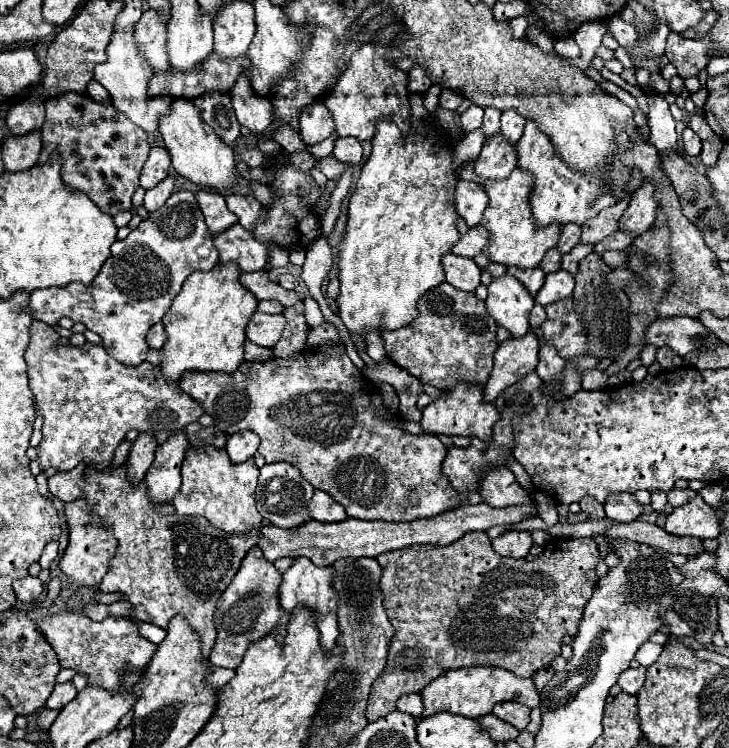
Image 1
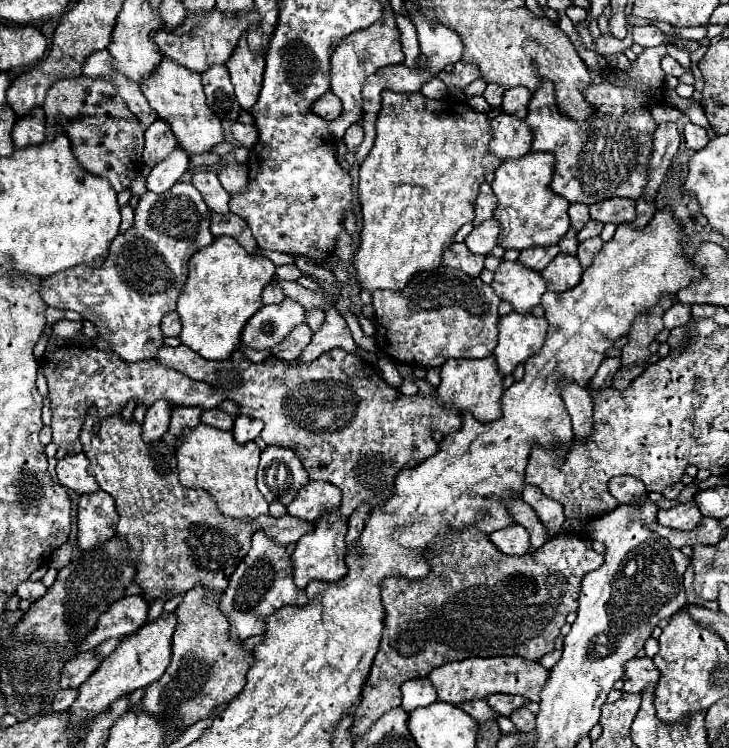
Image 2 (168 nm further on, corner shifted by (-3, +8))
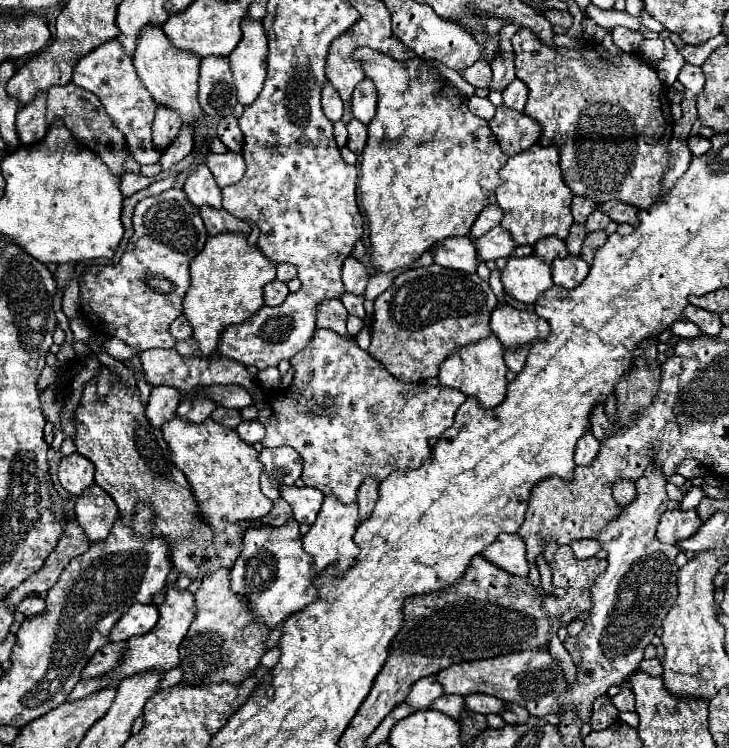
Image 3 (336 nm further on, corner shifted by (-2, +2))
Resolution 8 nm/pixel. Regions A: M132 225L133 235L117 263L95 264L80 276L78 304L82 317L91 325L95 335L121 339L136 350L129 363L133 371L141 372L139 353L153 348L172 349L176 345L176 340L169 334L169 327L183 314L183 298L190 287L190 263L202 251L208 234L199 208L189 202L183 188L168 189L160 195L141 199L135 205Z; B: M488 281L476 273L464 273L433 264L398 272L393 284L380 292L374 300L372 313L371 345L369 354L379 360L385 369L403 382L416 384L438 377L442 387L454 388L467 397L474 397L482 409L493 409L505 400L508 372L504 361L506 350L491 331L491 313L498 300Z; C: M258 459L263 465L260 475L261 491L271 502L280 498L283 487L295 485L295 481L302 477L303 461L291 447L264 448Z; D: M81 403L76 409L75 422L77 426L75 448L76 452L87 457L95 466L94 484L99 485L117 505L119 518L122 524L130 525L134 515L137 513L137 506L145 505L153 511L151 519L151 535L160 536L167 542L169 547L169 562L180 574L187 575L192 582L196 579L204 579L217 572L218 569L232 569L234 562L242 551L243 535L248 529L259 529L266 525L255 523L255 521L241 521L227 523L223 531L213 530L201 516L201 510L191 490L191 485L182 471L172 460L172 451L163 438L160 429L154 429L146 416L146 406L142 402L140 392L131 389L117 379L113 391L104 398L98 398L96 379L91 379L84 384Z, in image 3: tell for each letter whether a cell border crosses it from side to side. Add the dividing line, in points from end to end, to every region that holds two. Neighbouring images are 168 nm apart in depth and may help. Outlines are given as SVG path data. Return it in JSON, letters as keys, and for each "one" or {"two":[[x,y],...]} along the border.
{"A":"one","B":{"two":[[494,334],[490,334],[477,342],[469,343],[457,349],[438,367],[438,376]]},"C":"one","D":"one"}

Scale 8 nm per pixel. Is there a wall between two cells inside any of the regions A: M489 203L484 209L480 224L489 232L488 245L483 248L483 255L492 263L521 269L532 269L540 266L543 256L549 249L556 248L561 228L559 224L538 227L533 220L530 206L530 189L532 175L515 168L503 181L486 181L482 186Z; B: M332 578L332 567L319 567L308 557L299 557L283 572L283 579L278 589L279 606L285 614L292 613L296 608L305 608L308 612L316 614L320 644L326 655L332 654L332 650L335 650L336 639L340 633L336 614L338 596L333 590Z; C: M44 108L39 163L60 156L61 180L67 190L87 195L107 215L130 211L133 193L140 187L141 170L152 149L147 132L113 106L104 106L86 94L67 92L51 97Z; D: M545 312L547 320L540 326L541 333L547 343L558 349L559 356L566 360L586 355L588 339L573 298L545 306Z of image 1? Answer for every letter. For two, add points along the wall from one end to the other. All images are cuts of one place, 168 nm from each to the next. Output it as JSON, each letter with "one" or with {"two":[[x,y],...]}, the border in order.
{"A":"one","B":"one","C":"one","D":"one"}

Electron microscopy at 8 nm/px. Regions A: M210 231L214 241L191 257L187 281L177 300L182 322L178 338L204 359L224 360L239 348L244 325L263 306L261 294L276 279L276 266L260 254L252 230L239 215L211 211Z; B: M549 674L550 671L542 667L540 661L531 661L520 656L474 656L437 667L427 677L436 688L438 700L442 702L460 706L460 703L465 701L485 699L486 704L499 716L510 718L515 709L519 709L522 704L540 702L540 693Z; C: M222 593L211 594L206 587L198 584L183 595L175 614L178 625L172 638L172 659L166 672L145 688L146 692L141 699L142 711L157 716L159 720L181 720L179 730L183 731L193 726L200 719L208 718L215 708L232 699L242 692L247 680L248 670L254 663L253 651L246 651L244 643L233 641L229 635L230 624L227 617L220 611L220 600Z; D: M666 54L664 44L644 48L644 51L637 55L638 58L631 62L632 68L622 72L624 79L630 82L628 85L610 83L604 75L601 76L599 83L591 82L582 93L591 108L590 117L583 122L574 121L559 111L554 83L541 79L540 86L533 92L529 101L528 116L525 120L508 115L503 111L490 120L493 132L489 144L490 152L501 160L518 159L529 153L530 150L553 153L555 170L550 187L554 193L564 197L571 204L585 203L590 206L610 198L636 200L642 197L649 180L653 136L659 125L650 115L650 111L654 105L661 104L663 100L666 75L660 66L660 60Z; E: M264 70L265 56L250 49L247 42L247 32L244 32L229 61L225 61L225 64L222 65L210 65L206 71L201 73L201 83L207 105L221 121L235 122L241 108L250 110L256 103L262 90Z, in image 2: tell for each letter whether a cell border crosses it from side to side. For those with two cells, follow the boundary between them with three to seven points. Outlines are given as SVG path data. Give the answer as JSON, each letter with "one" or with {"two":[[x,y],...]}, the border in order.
{"A":{"two":[[215,238],[222,235],[232,236],[250,252],[259,253]]},"B":{"two":[[484,698],[489,694],[500,692],[521,695],[529,701]]},"C":"one","D":{"two":[[525,120],[527,126],[532,131],[531,149]]},"E":{"two":[[225,63],[234,95],[241,107]]}}

